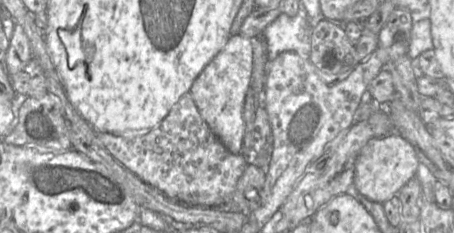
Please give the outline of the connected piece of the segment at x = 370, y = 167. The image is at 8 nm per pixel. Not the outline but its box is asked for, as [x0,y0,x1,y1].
[354,133,419,203]

